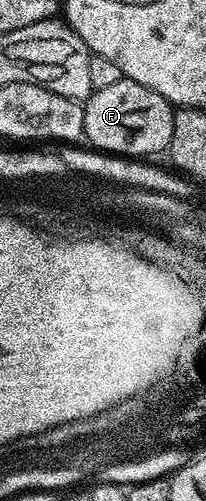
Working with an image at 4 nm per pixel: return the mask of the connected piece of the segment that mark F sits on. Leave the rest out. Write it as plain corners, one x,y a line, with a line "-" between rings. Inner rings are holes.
125,77
110,88
93,90
83,107
84,138
89,147
125,156
163,155
169,149
174,134
174,107
146,84

